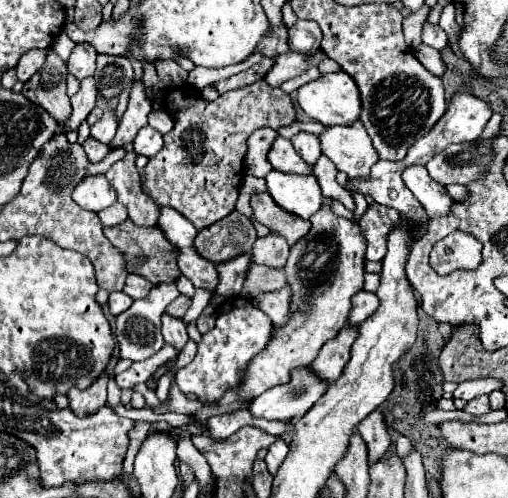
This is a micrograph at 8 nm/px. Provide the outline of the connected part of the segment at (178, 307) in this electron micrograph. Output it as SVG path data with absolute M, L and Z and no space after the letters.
M180 295L180 297L176 297L176 299L166 307L164 313L170 315L170 317L176 317L176 319L182 319L184 313L188 311L188 307L190 307L190 299L184 297L184 295Z

